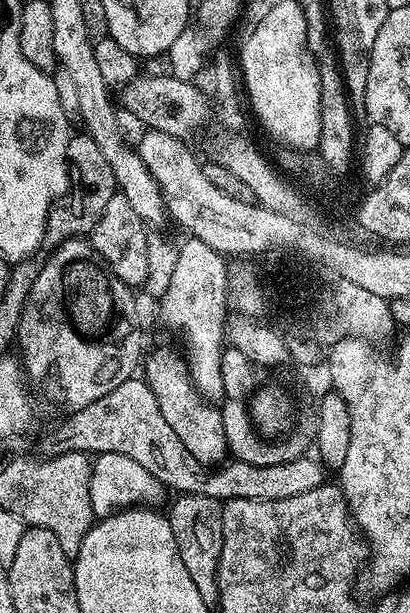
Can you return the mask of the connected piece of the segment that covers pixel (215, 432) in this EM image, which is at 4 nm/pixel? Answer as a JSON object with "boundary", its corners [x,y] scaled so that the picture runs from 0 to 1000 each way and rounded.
{"boundary":[[[378,569],[366,576],[368,571],[346,591],[344,608],[383,651],[383,664],[393,664],[393,677],[402,677],[402,690],[422,697],[432,716],[451,723],[461,742],[493,759],[522,762],[556,750],[541,666],[485,643],[456,604],[454,581],[427,569]]]}

